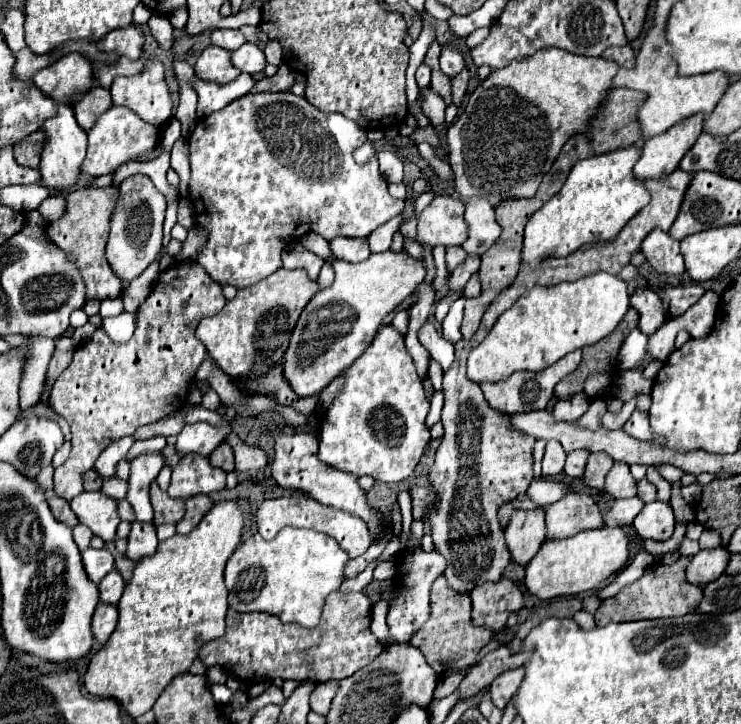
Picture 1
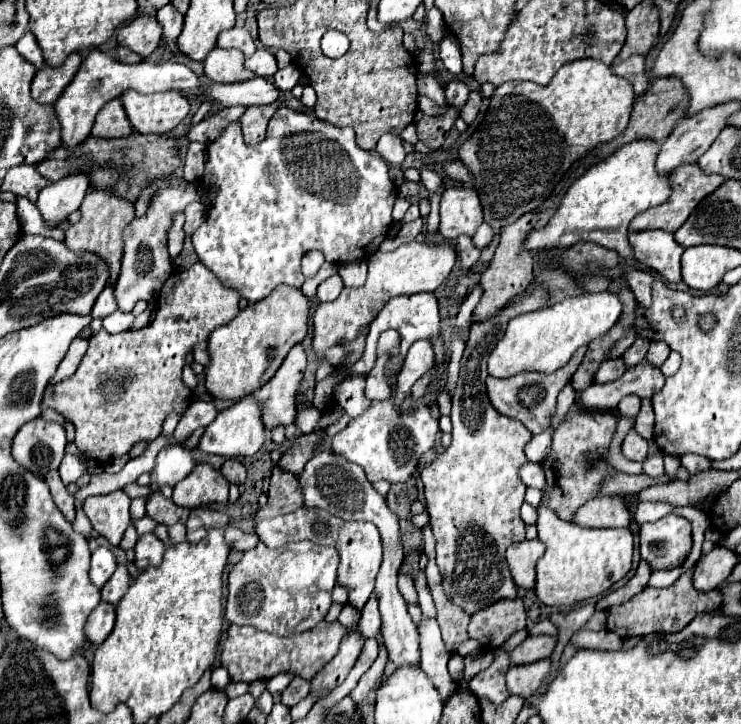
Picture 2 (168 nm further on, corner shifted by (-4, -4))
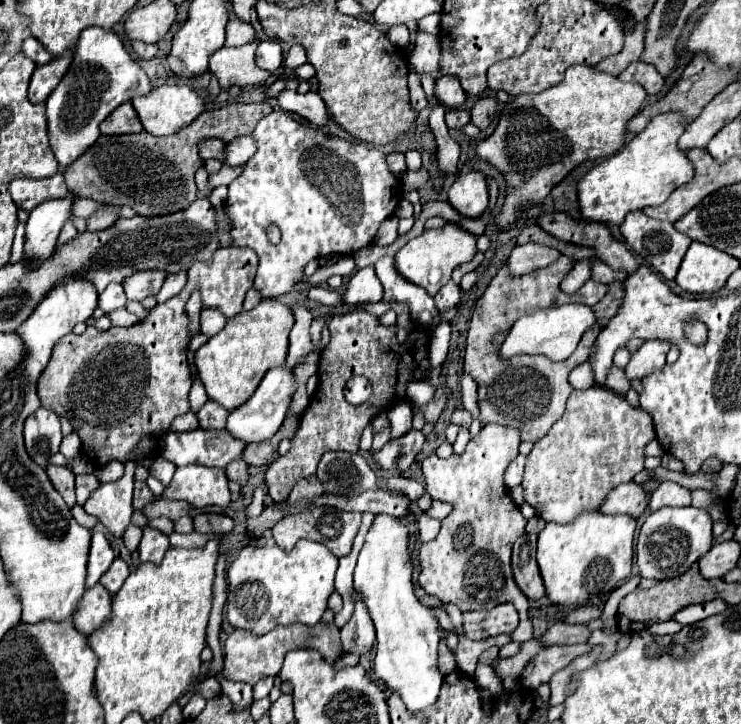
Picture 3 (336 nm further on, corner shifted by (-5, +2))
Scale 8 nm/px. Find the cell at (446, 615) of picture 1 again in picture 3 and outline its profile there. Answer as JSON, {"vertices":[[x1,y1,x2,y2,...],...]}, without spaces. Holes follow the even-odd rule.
{"vertices":[[429,515,419,517,419,529,421,529,419,535,421,535,421,541,431,541,439,533,439,527,441,527,439,519,433,519]]}

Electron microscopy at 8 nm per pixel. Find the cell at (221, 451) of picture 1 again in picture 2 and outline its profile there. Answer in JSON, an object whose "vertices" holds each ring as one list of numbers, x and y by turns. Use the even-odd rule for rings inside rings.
{"vertices":[[236,457,226,459,226,461,222,463,222,467,220,467,220,473,222,473,230,483,236,483,236,485,240,485,240,483,246,481,246,467,244,467,242,461,236,459]]}

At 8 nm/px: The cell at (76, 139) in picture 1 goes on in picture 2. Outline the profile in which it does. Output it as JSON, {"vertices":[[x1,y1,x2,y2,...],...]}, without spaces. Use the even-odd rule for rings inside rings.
{"vertices":[[72,173,62,177,60,181,50,183,40,191,36,201,44,221,50,227,56,227,64,221,72,211,76,211,90,187,90,179,86,173]]}

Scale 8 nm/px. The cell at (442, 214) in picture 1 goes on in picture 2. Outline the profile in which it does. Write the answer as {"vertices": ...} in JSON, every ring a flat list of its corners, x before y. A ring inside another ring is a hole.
{"vertices":[[450,187,440,199,440,227,442,239,452,241,458,235,474,235,478,223,482,223,482,207,474,189]]}

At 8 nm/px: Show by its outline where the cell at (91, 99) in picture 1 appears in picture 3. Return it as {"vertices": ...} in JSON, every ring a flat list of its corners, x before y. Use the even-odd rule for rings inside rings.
{"vertices":[[131,103,119,105,103,123,101,133,103,135,125,135,125,133,141,133,143,125,139,123,137,113,133,113]]}

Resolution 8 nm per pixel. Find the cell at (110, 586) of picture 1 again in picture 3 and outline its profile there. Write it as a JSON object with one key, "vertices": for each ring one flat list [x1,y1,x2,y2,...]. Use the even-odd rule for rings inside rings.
{"vertices":[[115,559,115,561,111,563,111,567,107,569,107,573,101,577,99,583,101,583,111,595,115,595,115,593,121,589,121,585,125,583,127,575,129,575,127,563,125,563,123,559]]}

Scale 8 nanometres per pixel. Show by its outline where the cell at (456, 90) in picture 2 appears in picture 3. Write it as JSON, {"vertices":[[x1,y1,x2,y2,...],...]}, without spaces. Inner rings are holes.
{"vertices":[[455,109,455,111,447,111,445,121,447,121,447,127,449,127,449,129,461,129,461,127,467,125,471,119,469,119,469,113,467,113,465,109]]}

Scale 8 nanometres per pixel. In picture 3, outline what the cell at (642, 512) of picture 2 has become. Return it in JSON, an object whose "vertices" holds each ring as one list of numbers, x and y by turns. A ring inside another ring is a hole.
{"vertices":[[661,483,651,495,649,509,657,511,657,509,667,507,667,505,675,505,675,507,691,505,691,491,677,485,677,483]]}

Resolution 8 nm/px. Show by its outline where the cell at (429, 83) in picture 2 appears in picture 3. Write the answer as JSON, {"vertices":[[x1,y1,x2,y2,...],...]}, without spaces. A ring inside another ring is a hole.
{"vertices":[[417,29,417,41,415,49,409,57,411,67,421,75,421,73,431,73,435,79,441,77,439,73,439,39]]}

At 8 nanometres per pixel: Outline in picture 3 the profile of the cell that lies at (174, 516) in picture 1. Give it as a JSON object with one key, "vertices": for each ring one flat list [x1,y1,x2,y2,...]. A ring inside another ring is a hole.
{"vertices":[[157,499,149,505,143,507,143,515,147,519,155,517,169,517,171,521,177,521,189,513,189,503,187,501,171,501,171,499]]}

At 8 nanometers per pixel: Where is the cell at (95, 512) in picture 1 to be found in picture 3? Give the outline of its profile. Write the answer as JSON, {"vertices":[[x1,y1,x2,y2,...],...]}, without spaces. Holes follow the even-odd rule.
{"vertices":[[127,463,125,475,119,481,99,485,99,489,93,491,87,503,83,505,85,511,97,517,115,537,123,537,125,529,131,523,133,475,135,475,135,463]]}

